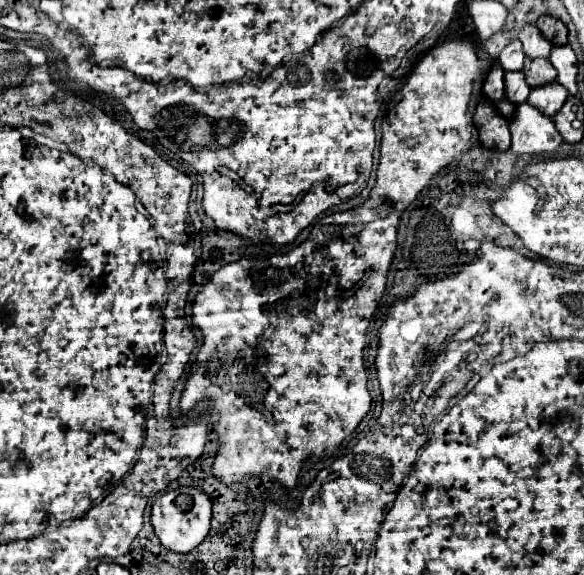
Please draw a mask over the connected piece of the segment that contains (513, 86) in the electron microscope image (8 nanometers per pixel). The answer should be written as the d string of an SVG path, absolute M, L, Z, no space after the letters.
M507 71L507 73L505 73L505 95L507 95L507 99L509 99L511 103L517 105L517 103L527 101L529 91L531 91L531 87L527 85L527 81L525 81L525 77L523 77L523 71L519 71L519 73Z

